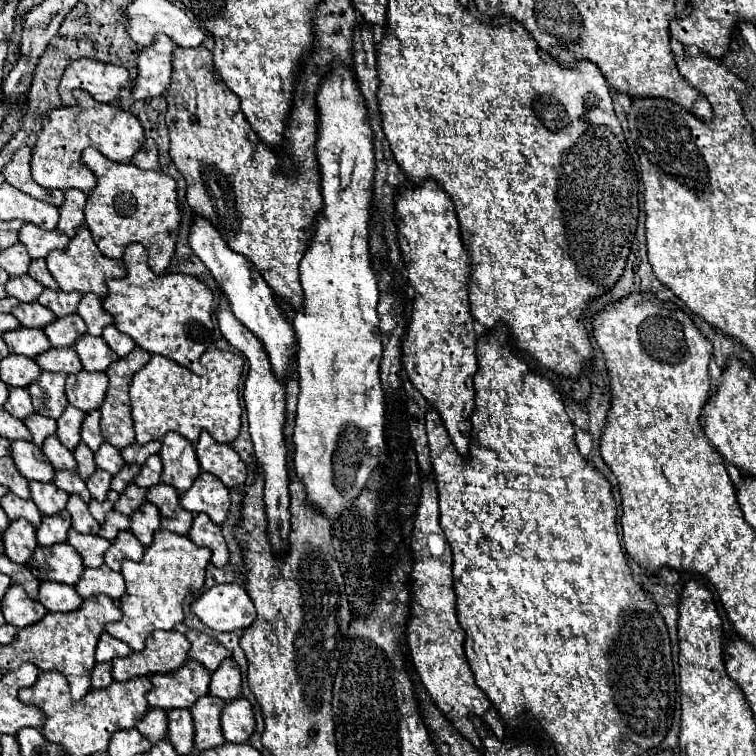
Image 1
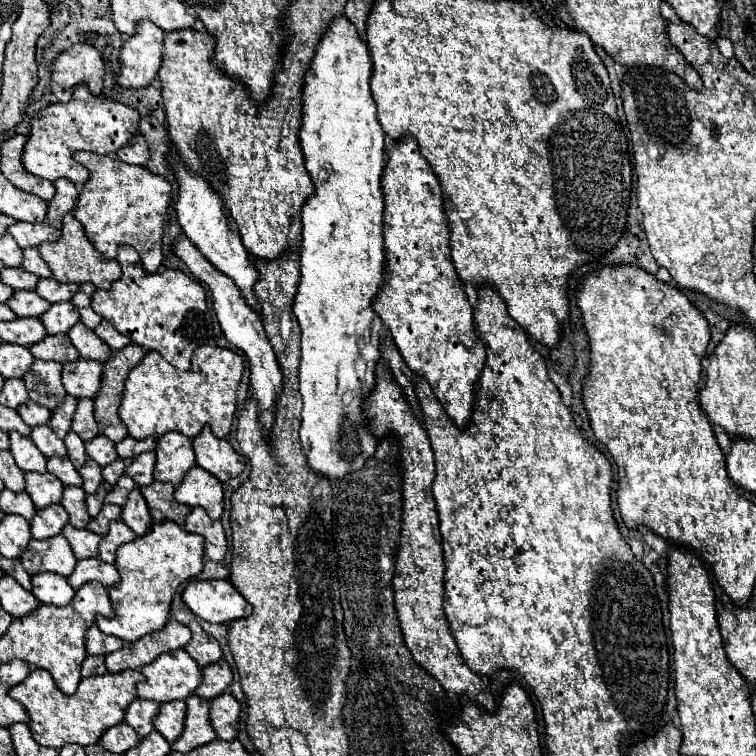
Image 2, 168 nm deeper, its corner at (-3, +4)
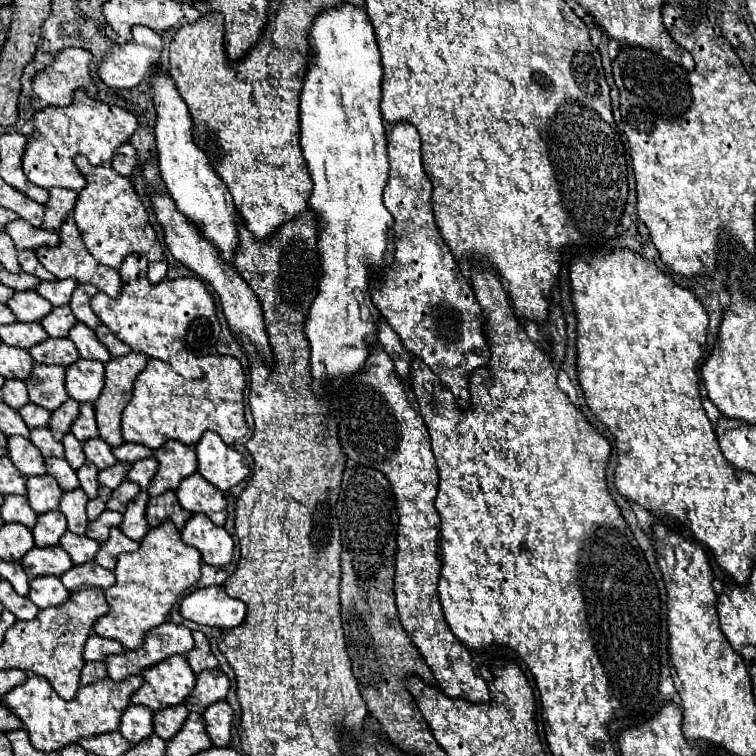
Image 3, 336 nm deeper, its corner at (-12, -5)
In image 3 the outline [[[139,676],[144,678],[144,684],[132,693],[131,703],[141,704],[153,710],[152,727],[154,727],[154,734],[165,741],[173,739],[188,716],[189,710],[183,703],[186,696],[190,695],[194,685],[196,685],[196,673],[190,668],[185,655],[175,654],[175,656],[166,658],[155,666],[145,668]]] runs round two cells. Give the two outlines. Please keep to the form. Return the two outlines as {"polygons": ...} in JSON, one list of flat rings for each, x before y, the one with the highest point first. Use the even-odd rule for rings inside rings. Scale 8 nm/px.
{"polygons":[[[178,654,145,668,139,676,144,678,144,684,132,693,131,703,141,704,153,711,184,703,197,678,185,655]],[[183,703,154,711,152,723,154,734,157,734,158,737,165,741,173,739,176,732,182,728,188,713,189,710,187,710]]]}

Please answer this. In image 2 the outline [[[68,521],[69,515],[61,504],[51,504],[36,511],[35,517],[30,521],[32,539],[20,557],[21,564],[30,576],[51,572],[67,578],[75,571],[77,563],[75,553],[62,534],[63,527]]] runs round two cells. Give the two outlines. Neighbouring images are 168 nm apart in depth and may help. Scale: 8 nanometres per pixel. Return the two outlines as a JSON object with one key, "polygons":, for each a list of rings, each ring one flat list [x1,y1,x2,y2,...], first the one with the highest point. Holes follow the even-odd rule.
{"polygons":[[[51,504,39,509,30,521,32,538,42,540,62,535,63,527,68,521,69,515,61,504]],[[64,535,51,539,32,538,22,553,21,564,30,576,44,572,69,577,75,571,77,559]]]}

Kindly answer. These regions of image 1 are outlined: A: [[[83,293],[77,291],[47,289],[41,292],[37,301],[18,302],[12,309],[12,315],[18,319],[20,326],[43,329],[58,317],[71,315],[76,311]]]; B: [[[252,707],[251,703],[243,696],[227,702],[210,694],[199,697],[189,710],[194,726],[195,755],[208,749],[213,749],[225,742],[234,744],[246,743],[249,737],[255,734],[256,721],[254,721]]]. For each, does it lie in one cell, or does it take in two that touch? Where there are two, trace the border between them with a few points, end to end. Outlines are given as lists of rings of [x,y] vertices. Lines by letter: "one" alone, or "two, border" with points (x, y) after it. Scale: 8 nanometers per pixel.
A: two, border (36, 301), (47, 308), (57, 317)
B: two, border (226, 702), (219, 713), (219, 725), (225, 741)

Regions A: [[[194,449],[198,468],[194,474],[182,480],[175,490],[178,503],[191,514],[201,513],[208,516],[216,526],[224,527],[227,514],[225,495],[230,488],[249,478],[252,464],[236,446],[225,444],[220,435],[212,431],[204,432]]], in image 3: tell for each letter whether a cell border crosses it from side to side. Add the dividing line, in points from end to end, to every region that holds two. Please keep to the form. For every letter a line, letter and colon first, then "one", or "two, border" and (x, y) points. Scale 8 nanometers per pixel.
A: two, border (197, 470), (204, 478), (225, 494)

